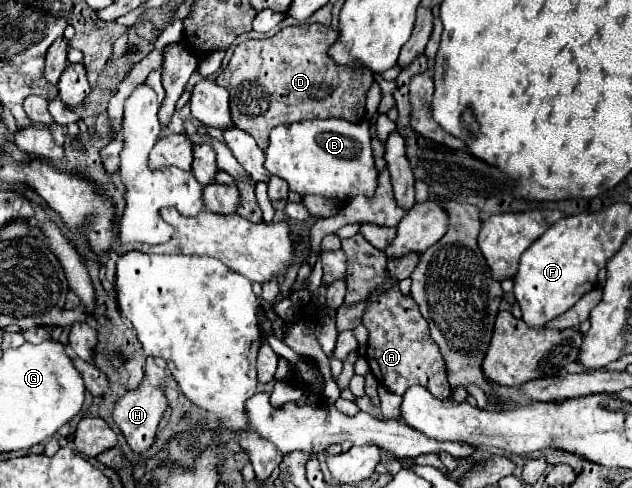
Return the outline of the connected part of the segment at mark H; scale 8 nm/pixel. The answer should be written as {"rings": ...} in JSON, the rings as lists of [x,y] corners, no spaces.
{"rings":[[[146,358],[144,370],[146,370],[146,378],[144,378],[144,382],[140,384],[140,388],[136,388],[136,390],[132,390],[132,392],[126,392],[126,394],[116,402],[114,412],[112,412],[112,418],[114,418],[116,426],[122,430],[122,434],[124,434],[124,438],[126,438],[128,446],[130,446],[132,452],[136,452],[136,454],[142,454],[142,452],[146,452],[146,450],[152,446],[154,436],[156,436],[158,422],[160,422],[160,418],[162,418],[162,414],[164,414],[164,410],[166,410],[166,406],[168,406],[168,404],[166,404],[166,398],[164,398],[164,394],[162,394],[162,390],[158,388],[158,386],[164,382],[166,372],[164,372],[162,368],[158,368],[152,358]]]}

